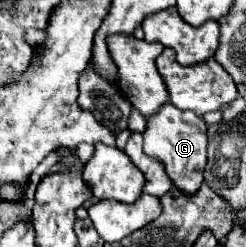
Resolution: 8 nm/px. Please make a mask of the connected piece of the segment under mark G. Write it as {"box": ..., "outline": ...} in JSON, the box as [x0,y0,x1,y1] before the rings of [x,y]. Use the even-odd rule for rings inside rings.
{"box":[144,105,208,195],"outline":[[[164,105],[160,113],[150,117],[148,127],[144,131],[146,155],[158,159],[164,165],[164,171],[170,177],[172,185],[186,195],[196,193],[204,181],[202,173],[206,167],[206,145],[208,145],[206,131],[208,129],[202,117],[194,115],[192,111],[180,111],[174,105]]]}

